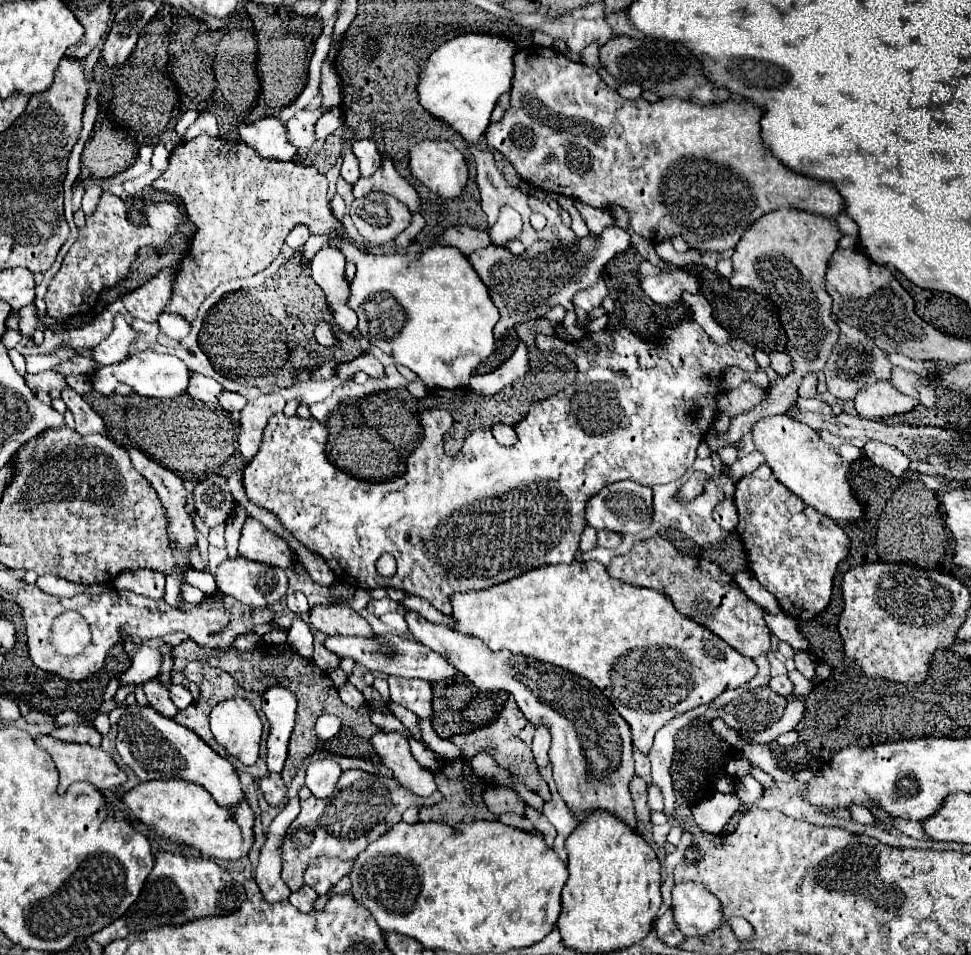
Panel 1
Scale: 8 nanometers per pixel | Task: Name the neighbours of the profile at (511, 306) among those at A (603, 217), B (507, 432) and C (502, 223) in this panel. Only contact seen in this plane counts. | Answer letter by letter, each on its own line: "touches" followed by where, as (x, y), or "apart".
A: touches (604, 229)
B: apart
C: touches (499, 245)

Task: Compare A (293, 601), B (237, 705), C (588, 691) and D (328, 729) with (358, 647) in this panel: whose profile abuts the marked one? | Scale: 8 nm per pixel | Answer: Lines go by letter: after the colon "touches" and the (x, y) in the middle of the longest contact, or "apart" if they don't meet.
A: apart
B: apart
C: touches (439, 654)
D: apart

